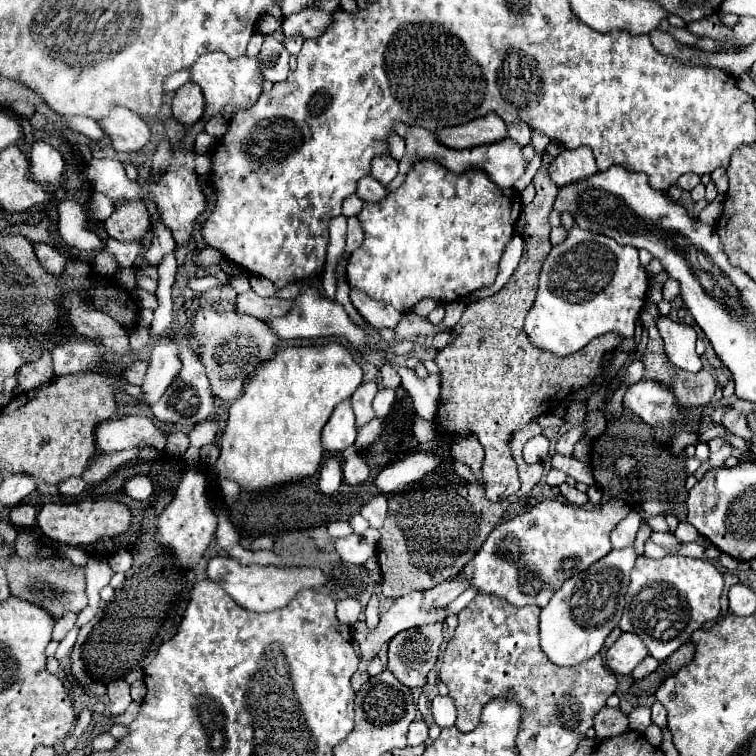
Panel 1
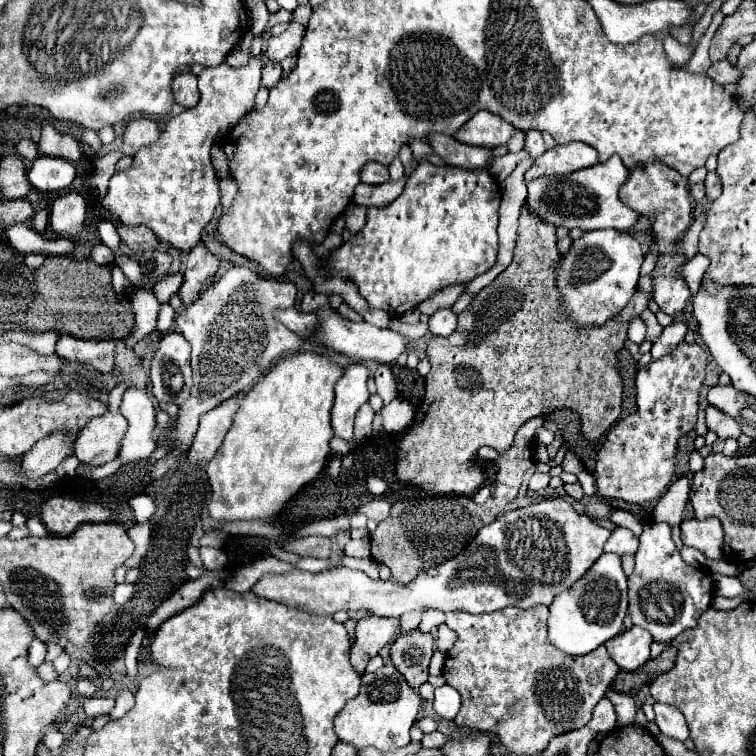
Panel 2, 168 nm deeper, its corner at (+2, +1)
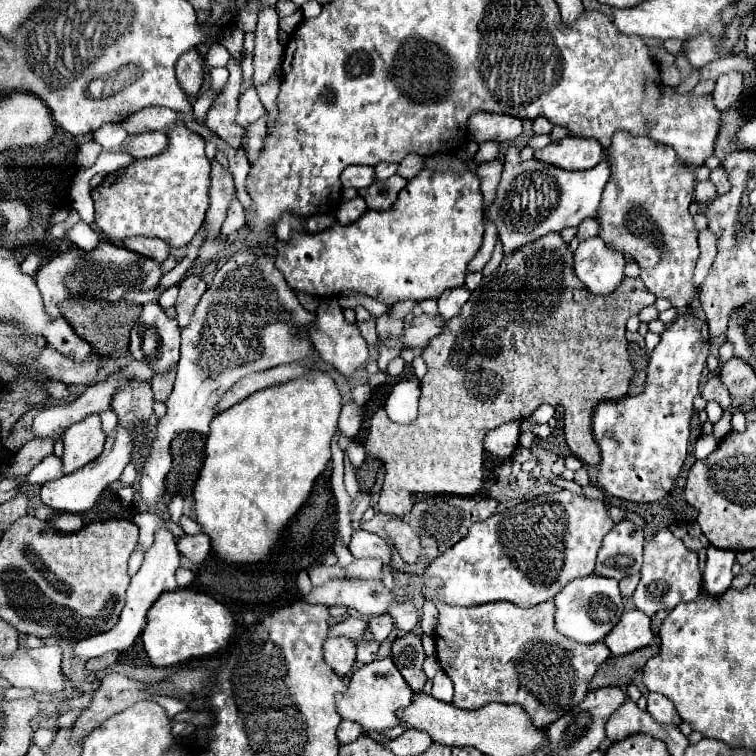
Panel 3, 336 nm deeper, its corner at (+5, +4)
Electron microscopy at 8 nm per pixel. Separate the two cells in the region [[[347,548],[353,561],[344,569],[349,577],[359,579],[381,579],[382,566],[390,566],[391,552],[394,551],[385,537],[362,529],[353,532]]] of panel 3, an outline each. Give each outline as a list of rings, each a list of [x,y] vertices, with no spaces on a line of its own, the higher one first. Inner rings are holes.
[[[362,529],[353,532],[347,548],[350,549],[353,559],[375,557],[379,558],[386,567],[390,566],[391,552],[394,551],[385,537],[381,538]]]
[[[366,557],[355,558],[344,568],[349,577],[359,579],[381,579],[381,569],[383,563],[379,558]]]

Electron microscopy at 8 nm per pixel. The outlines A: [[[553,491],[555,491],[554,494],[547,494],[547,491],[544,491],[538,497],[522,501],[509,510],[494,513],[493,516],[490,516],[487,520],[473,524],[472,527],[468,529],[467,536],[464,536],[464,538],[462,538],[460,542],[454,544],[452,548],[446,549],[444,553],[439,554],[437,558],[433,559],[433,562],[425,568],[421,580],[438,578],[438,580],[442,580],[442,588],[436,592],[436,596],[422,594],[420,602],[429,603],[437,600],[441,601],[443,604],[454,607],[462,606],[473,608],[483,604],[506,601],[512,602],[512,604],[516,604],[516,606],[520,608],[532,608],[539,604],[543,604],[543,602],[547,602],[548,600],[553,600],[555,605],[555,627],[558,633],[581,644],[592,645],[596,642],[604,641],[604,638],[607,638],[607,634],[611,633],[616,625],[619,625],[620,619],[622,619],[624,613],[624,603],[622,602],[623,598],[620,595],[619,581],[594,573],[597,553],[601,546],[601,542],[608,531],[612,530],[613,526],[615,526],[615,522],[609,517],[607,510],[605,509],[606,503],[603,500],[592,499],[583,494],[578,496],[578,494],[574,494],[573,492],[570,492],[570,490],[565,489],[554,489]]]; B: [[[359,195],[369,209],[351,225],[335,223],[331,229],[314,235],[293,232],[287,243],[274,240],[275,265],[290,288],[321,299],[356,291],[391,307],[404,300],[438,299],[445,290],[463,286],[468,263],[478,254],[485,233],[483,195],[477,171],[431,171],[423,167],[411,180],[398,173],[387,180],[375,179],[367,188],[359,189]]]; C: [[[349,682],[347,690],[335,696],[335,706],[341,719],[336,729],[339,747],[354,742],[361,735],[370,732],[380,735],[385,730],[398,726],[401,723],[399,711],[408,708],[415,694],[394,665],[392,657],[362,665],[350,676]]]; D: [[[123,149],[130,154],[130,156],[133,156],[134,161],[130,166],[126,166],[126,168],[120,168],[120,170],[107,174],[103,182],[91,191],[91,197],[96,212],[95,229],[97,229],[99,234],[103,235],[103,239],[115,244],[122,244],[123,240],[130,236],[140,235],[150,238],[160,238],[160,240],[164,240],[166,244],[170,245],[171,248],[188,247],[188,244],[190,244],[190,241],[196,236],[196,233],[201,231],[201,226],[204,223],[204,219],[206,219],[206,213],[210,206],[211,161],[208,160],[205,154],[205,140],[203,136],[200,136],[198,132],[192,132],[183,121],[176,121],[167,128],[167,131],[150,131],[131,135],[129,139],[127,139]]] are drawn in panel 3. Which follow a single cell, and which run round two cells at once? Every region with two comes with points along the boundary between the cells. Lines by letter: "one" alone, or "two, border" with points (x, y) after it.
A: two, border (593, 573), (573, 579), (553, 599)
B: two, border (407, 180), (390, 207), (383, 210), (368, 209)
C: two, border (341, 720), (354, 721), (359, 726), (362, 734)
D: two, border (165, 131), (167, 142), (158, 153), (134, 159)

